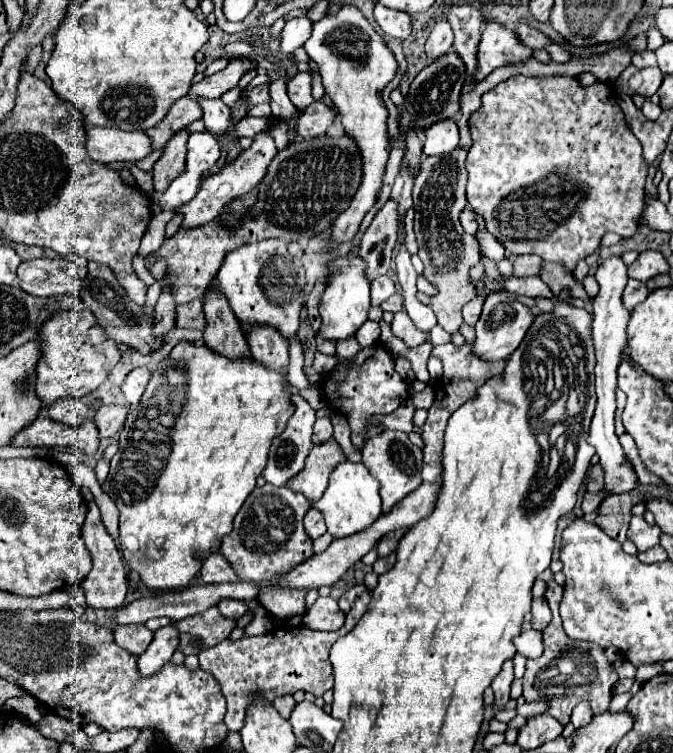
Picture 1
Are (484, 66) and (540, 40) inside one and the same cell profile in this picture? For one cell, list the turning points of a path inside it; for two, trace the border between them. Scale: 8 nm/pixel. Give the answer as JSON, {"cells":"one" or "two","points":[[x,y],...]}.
{"cells":"two","points":[[512,29],[514,31],[514,34],[516,35],[516,40],[519,40],[520,44],[523,44],[524,46],[527,46],[529,49],[533,50]]}

